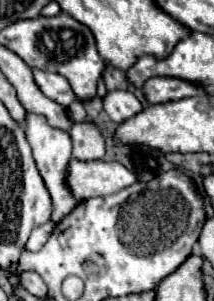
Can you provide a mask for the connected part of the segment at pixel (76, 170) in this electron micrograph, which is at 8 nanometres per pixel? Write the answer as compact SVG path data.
M71 158L67 166L67 188L79 202L93 196L107 196L119 192L133 182L137 182L135 174L119 162L81 162L77 158Z

